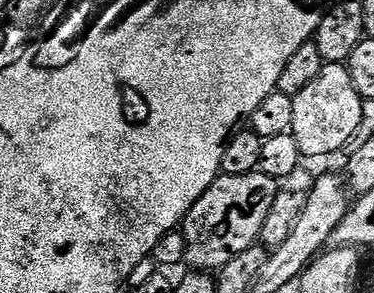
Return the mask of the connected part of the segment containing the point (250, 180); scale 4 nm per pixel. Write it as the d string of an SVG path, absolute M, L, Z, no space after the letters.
M259 169L242 176L221 174L214 185L198 197L184 219L182 230L188 246L184 263L193 272L216 273L230 262L232 256L254 246L279 188L278 180L263 175Z

